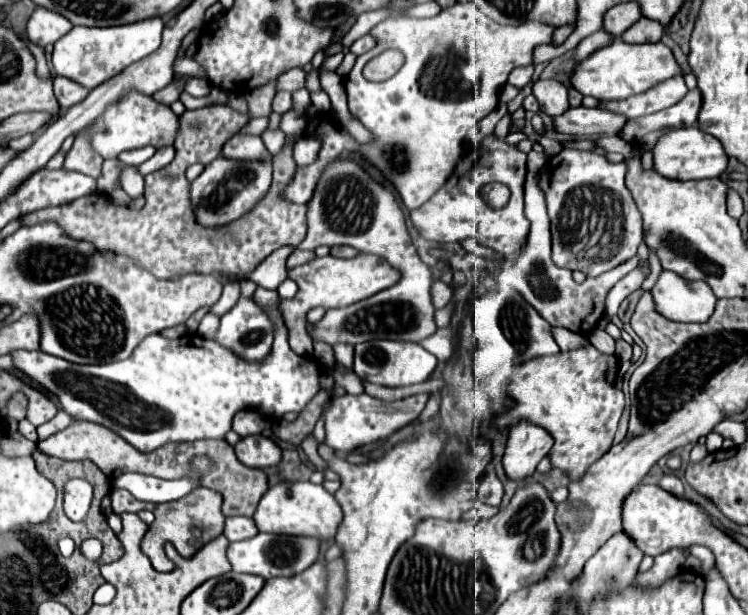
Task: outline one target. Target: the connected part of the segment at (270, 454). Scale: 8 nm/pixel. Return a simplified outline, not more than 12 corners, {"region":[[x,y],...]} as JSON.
{"region":[[263,435],[235,445],[247,467],[265,469],[281,461],[281,447]]}

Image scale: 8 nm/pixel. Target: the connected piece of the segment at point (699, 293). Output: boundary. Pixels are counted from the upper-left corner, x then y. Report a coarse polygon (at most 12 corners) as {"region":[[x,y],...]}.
{"region":[[661,271],[651,293],[661,315],[707,321],[717,301],[705,281]]}

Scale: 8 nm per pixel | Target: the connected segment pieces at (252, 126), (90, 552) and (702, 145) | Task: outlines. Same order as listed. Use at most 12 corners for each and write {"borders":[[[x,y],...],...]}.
{"borders":[[[267,117],[251,119],[239,133],[261,135],[267,129]],[[93,537],[81,543],[86,558],[97,561],[103,555],[103,543]],[[699,127],[671,131],[653,149],[669,179],[719,177],[729,155]]]}

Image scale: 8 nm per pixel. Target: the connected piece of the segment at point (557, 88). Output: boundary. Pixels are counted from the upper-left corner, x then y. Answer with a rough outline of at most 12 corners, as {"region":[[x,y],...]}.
{"region":[[553,79],[533,83],[541,111],[559,117],[569,109],[567,87]]}

